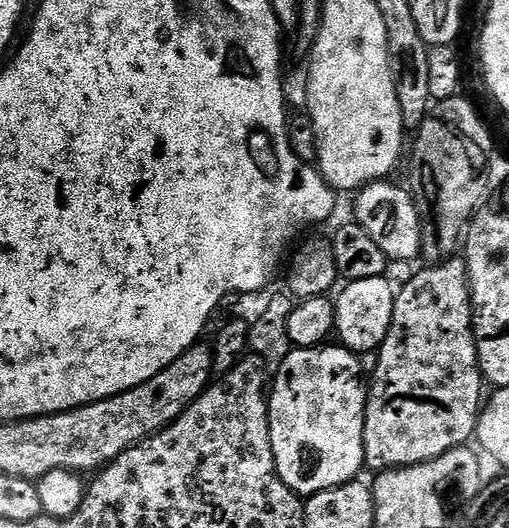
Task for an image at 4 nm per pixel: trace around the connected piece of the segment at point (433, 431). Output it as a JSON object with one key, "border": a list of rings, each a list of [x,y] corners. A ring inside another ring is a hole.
{"border":[[[452,256],[446,262],[423,269],[427,270],[413,275],[403,290],[401,286],[396,293],[391,330],[378,349],[377,370],[369,378],[367,415],[363,421],[363,460],[371,472],[428,462],[459,446],[467,446],[477,434],[485,379],[479,370],[475,331],[471,324],[467,264],[462,257]]]}

